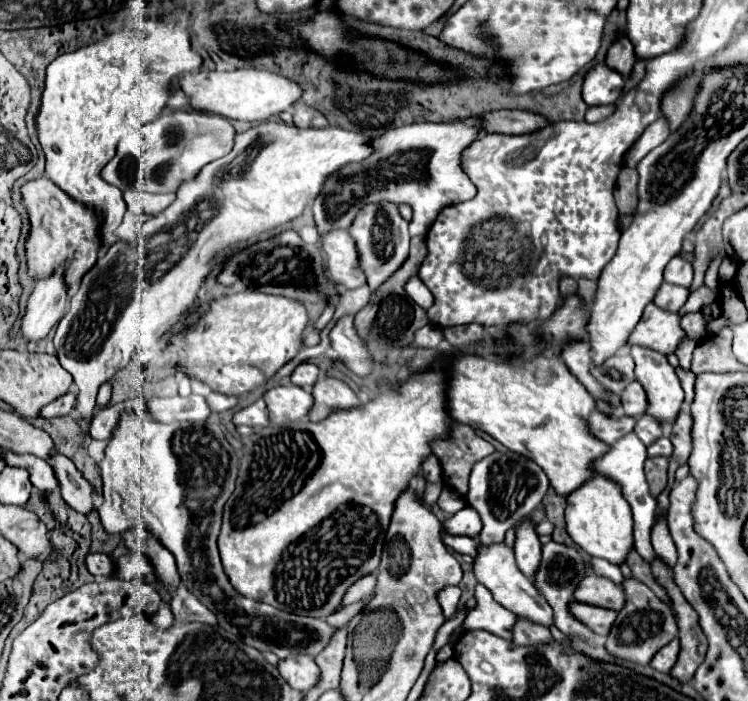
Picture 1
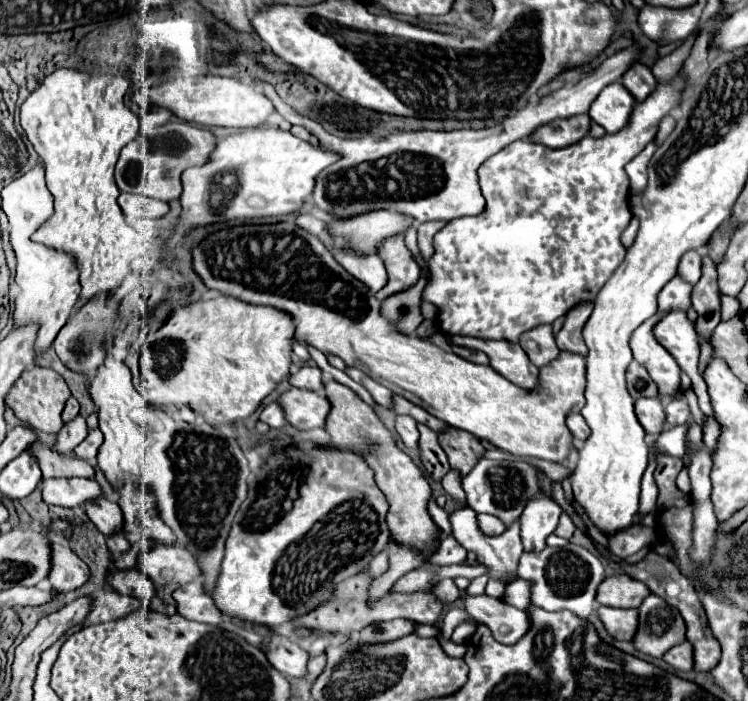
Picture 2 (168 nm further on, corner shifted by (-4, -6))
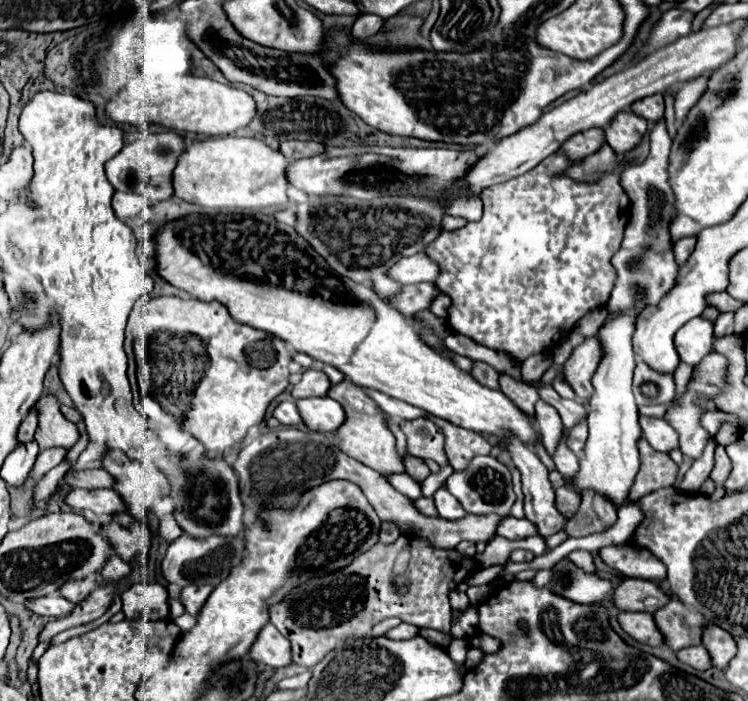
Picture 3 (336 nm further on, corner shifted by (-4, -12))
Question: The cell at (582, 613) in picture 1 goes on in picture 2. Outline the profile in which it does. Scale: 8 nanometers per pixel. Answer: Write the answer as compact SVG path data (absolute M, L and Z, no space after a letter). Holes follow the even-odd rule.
M599 608L599 618L603 620L607 632L617 640L631 640L635 636L635 626L639 626L639 610L629 608Z

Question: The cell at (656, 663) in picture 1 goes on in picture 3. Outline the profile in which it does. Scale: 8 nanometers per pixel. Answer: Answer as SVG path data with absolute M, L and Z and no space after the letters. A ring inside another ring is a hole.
M691 646L691 648L683 648L677 652L677 658L685 664L689 664L695 670L707 670L711 668L711 658L707 656L707 650L703 646Z

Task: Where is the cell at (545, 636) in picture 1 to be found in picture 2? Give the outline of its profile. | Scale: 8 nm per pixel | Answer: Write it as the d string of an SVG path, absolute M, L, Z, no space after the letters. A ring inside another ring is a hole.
M465 592L461 602L477 622L483 622L491 628L493 638L501 644L515 644L529 630L527 612L499 602L497 598L487 594L471 596Z

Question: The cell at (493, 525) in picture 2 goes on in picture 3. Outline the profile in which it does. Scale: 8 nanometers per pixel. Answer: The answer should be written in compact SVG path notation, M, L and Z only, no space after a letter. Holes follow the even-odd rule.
M507 516L499 522L497 526L497 536L503 536L503 538L509 538L509 540L517 540L517 538L527 538L527 536L533 536L537 534L535 532L535 526L529 522L529 520L517 520L513 516Z

